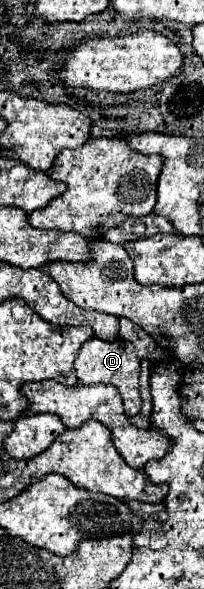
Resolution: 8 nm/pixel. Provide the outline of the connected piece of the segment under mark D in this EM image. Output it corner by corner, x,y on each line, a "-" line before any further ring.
89,339
75,359
75,373
81,385
93,385
93,383
109,383
115,385
123,397
125,415
133,417
141,409
141,397
139,397
139,357
127,341
103,341
103,339

